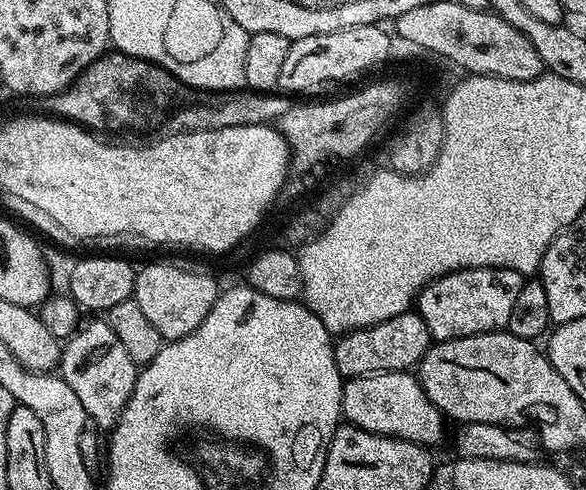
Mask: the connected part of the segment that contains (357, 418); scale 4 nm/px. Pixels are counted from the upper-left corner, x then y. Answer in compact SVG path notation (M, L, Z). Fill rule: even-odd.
M405 370L369 374L343 381L342 418L361 430L389 438L402 438L427 448L434 448L441 440L444 423L444 416L434 407L432 400L428 400L422 383L413 373Z

